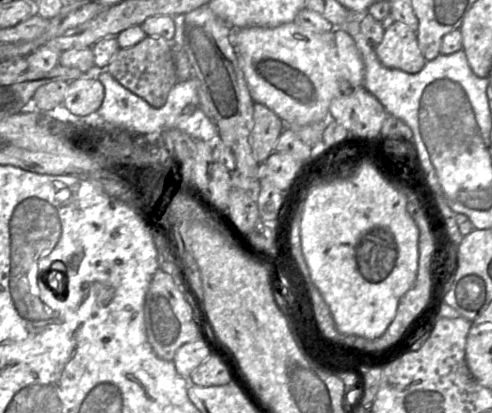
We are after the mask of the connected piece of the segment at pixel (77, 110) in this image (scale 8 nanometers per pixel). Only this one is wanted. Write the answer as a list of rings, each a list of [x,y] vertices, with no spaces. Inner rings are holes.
[[[84,73],[82,78],[75,79],[69,82],[66,96],[63,101],[64,107],[74,115],[88,116],[95,114],[101,107],[104,99],[104,86],[97,79],[97,74]]]

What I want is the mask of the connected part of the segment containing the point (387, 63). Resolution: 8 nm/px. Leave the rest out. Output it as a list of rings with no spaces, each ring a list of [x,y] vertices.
[[[395,21],[385,30],[382,41],[374,50],[385,67],[408,74],[419,73],[426,64],[416,32],[401,22]]]

